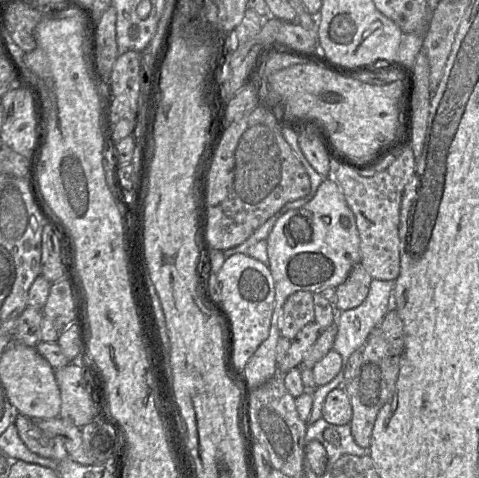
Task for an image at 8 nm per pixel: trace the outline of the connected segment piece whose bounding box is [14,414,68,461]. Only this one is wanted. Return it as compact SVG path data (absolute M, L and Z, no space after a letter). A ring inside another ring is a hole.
M16 414L14 424L20 439L31 452L56 461L63 461L68 457L61 439L48 436L34 420L22 414Z

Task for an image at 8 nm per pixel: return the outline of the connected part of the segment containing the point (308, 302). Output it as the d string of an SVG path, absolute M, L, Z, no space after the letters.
M296 291L284 303L280 317L280 336L293 340L305 325L313 321L313 292Z

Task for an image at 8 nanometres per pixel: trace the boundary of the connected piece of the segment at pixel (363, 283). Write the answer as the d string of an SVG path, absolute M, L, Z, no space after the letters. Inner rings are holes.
M361 263L355 264L346 280L338 285L336 290L336 304L338 311L350 310L358 307L366 299L372 277Z

